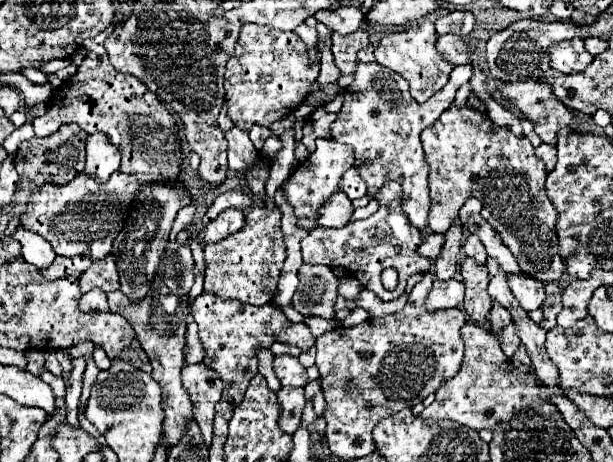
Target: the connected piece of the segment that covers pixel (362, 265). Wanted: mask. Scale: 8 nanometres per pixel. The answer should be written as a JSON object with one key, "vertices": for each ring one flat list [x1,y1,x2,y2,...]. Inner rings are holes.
{"vertices":[[388,181,376,195,380,209,364,221,352,221,340,229,316,227,302,239,302,259,308,265,328,265,328,267,346,267,364,289,374,291,382,301,392,301,404,293,406,281,414,273,430,271,430,261,416,255,416,247,422,243,422,233,410,225,402,209,402,187,394,181],[386,267,398,271,398,287,394,291,384,289,380,273]]}

